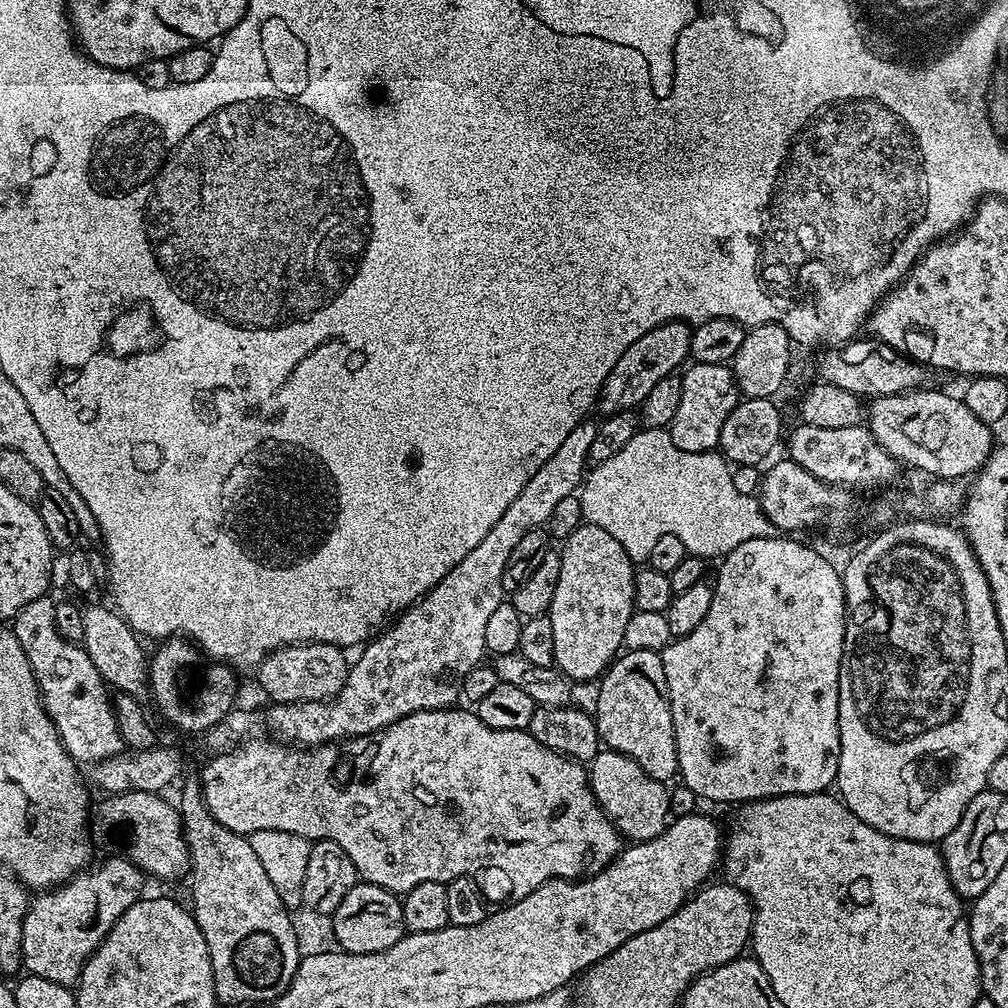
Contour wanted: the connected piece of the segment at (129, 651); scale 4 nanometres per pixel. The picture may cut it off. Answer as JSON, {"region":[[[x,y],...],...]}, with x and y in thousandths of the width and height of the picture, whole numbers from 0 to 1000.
{"region":[[[91,599],[88,603],[80,602],[81,629],[83,630],[81,642],[85,645],[85,649],[89,649],[89,657],[93,657],[93,665],[101,669],[108,684],[124,687],[129,688],[132,694],[142,695],[149,687],[148,648],[146,646],[143,648],[143,643],[139,640],[138,635],[140,632],[136,630],[126,614],[118,606],[107,603],[102,603],[99,599]]]}

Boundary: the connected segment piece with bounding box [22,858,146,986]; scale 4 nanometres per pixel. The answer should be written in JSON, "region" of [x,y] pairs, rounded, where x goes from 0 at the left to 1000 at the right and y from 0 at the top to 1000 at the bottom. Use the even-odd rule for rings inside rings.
{"region":[[[123,851],[123,853],[107,853],[104,857],[99,857],[88,860],[82,865],[76,865],[70,873],[67,873],[64,877],[61,877],[55,881],[50,881],[39,886],[40,889],[31,894],[28,898],[28,906],[26,911],[22,915],[22,950],[24,951],[22,960],[27,967],[37,968],[38,970],[50,970],[50,974],[58,974],[59,976],[66,976],[68,978],[74,977],[75,973],[78,972],[83,956],[87,951],[95,945],[95,939],[102,935],[105,931],[105,927],[109,927],[109,923],[117,915],[117,911],[121,907],[125,907],[125,903],[129,903],[129,899],[133,899],[135,894],[140,892],[141,885],[139,880],[145,876],[145,870],[134,857],[131,856],[130,852]]]}

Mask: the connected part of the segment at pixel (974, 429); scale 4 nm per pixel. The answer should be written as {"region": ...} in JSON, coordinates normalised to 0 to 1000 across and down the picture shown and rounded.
{"region":[[[906,387],[883,391],[866,396],[859,405],[859,423],[867,431],[871,442],[879,446],[879,450],[886,452],[894,461],[902,460],[913,468],[925,472],[930,477],[951,477],[953,474],[963,473],[972,467],[984,449],[985,426],[974,419],[960,404],[956,402],[951,392],[943,393],[940,389],[917,389]]]}

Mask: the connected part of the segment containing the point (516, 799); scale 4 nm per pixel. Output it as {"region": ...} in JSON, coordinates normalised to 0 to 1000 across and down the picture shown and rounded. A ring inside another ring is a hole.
{"region":[[[456,701],[419,704],[391,716],[378,726],[369,727],[368,730],[350,730],[336,736],[314,738],[308,743],[287,740],[269,732],[261,732],[262,734],[246,732],[229,744],[211,749],[214,751],[203,760],[202,766],[197,767],[198,785],[202,787],[202,795],[208,808],[212,808],[212,812],[216,812],[220,819],[232,823],[237,829],[249,830],[251,825],[272,823],[290,825],[307,835],[314,833],[335,835],[335,839],[339,839],[339,843],[347,847],[347,855],[351,855],[354,870],[360,876],[379,879],[394,887],[411,883],[415,875],[436,873],[443,875],[455,869],[465,869],[470,871],[470,875],[474,875],[485,898],[499,899],[508,896],[509,893],[522,891],[522,887],[534,883],[534,879],[538,879],[544,873],[568,874],[596,865],[615,848],[616,827],[591,797],[584,774],[584,763],[578,757],[572,757],[558,747],[544,743],[538,736],[532,735],[524,724],[490,724],[482,720],[482,716],[478,716],[478,712],[474,712],[471,705]]]}

